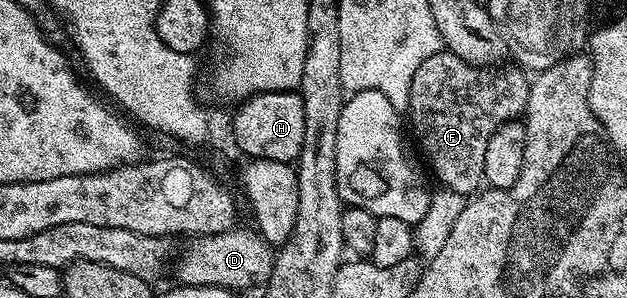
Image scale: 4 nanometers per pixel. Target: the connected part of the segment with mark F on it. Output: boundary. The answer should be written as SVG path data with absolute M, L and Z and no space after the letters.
M443 51L424 59L424 63L416 67L416 75L412 75L408 116L414 137L423 155L430 160L431 171L438 176L437 184L464 198L477 194L483 188L484 147L488 147L488 139L504 123L517 121L526 112L531 78L521 68L502 68L506 67L469 65L456 54Z

